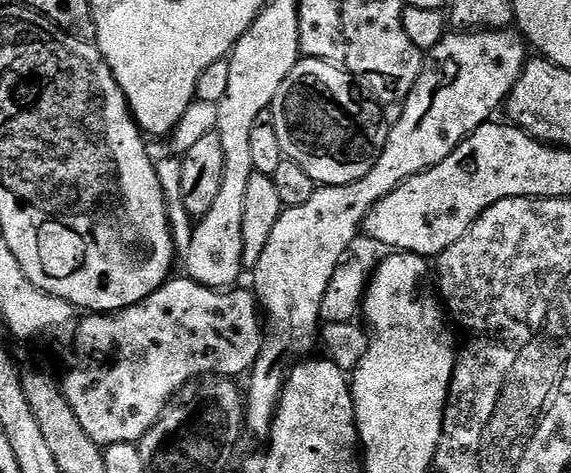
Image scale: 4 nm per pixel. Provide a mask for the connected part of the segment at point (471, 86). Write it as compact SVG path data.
M506 29L504 31L458 31L456 33L447 33L443 37L443 41L439 41L439 45L435 45L435 49L431 49L424 56L423 66L421 68L421 76L417 78L417 85L411 89L411 93L405 98L401 116L397 119L397 124L392 124L389 127L389 136L385 142L383 153L379 157L379 161L375 161L375 165L371 169L371 173L367 173L359 181L348 183L347 185L335 185L334 187L318 186L315 193L311 193L311 198L303 205L295 205L294 207L286 207L282 210L279 221L275 221L275 229L271 229L271 237L267 241L267 246L263 248L263 253L259 256L259 261L251 268L251 275L253 275L253 284L251 290L257 297L258 304L263 308L263 338L261 340L261 352L255 361L253 370L248 376L249 391L244 392L245 396L245 425L248 434L253 434L255 438L261 441L268 440L269 431L273 427L273 418L277 412L277 406L281 400L281 394L285 388L286 381L289 380L289 375L293 368L298 363L310 358L314 354L315 348L319 343L319 332L323 326L321 318L321 310L323 309L323 293L327 293L327 285L331 285L331 277L335 277L335 269L343 260L350 254L349 246L357 239L357 234L360 236L363 231L363 224L365 218L369 215L370 209L375 206L383 197L387 197L387 193L391 193L403 181L407 181L412 175L423 173L427 169L431 169L435 165L439 165L443 161L447 161L447 157L451 157L451 153L455 153L455 149L459 144L467 138L468 135L473 135L475 129L479 129L487 122L494 118L496 111L502 110L503 104L508 100L509 95L513 91L513 86L519 81L519 77L523 73L527 62L527 54L525 55L525 47L527 43L524 38L516 30Z

